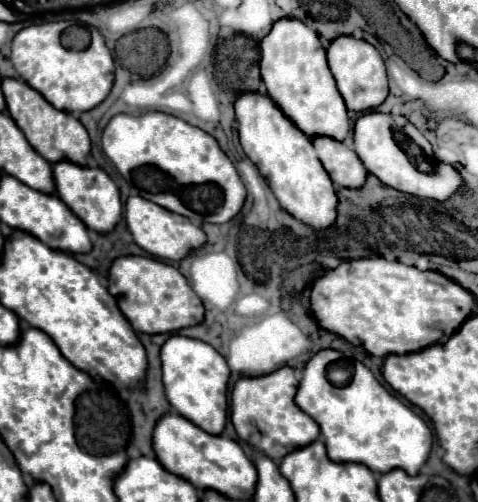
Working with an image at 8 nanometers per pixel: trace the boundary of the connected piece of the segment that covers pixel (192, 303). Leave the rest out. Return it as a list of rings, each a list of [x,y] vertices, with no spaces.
[[[121,256],[109,270],[109,292],[135,332],[163,334],[201,324],[205,320],[203,302],[193,292],[185,276],[171,264],[147,256]]]

